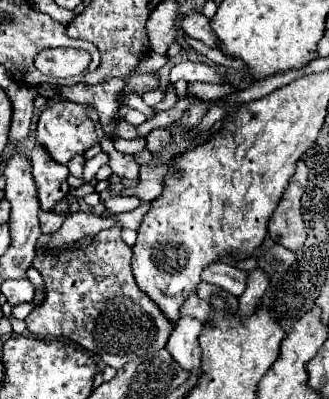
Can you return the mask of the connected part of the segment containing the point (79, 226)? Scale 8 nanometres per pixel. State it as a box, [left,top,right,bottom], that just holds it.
[36,213,116,249]

